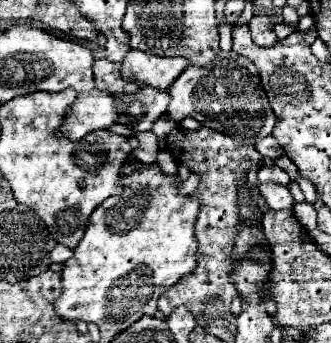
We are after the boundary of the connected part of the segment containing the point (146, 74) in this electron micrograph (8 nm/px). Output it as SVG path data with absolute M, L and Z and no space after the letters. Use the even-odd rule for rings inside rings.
M130 49L122 61L122 77L140 87L168 89L186 67L184 57L156 57Z

